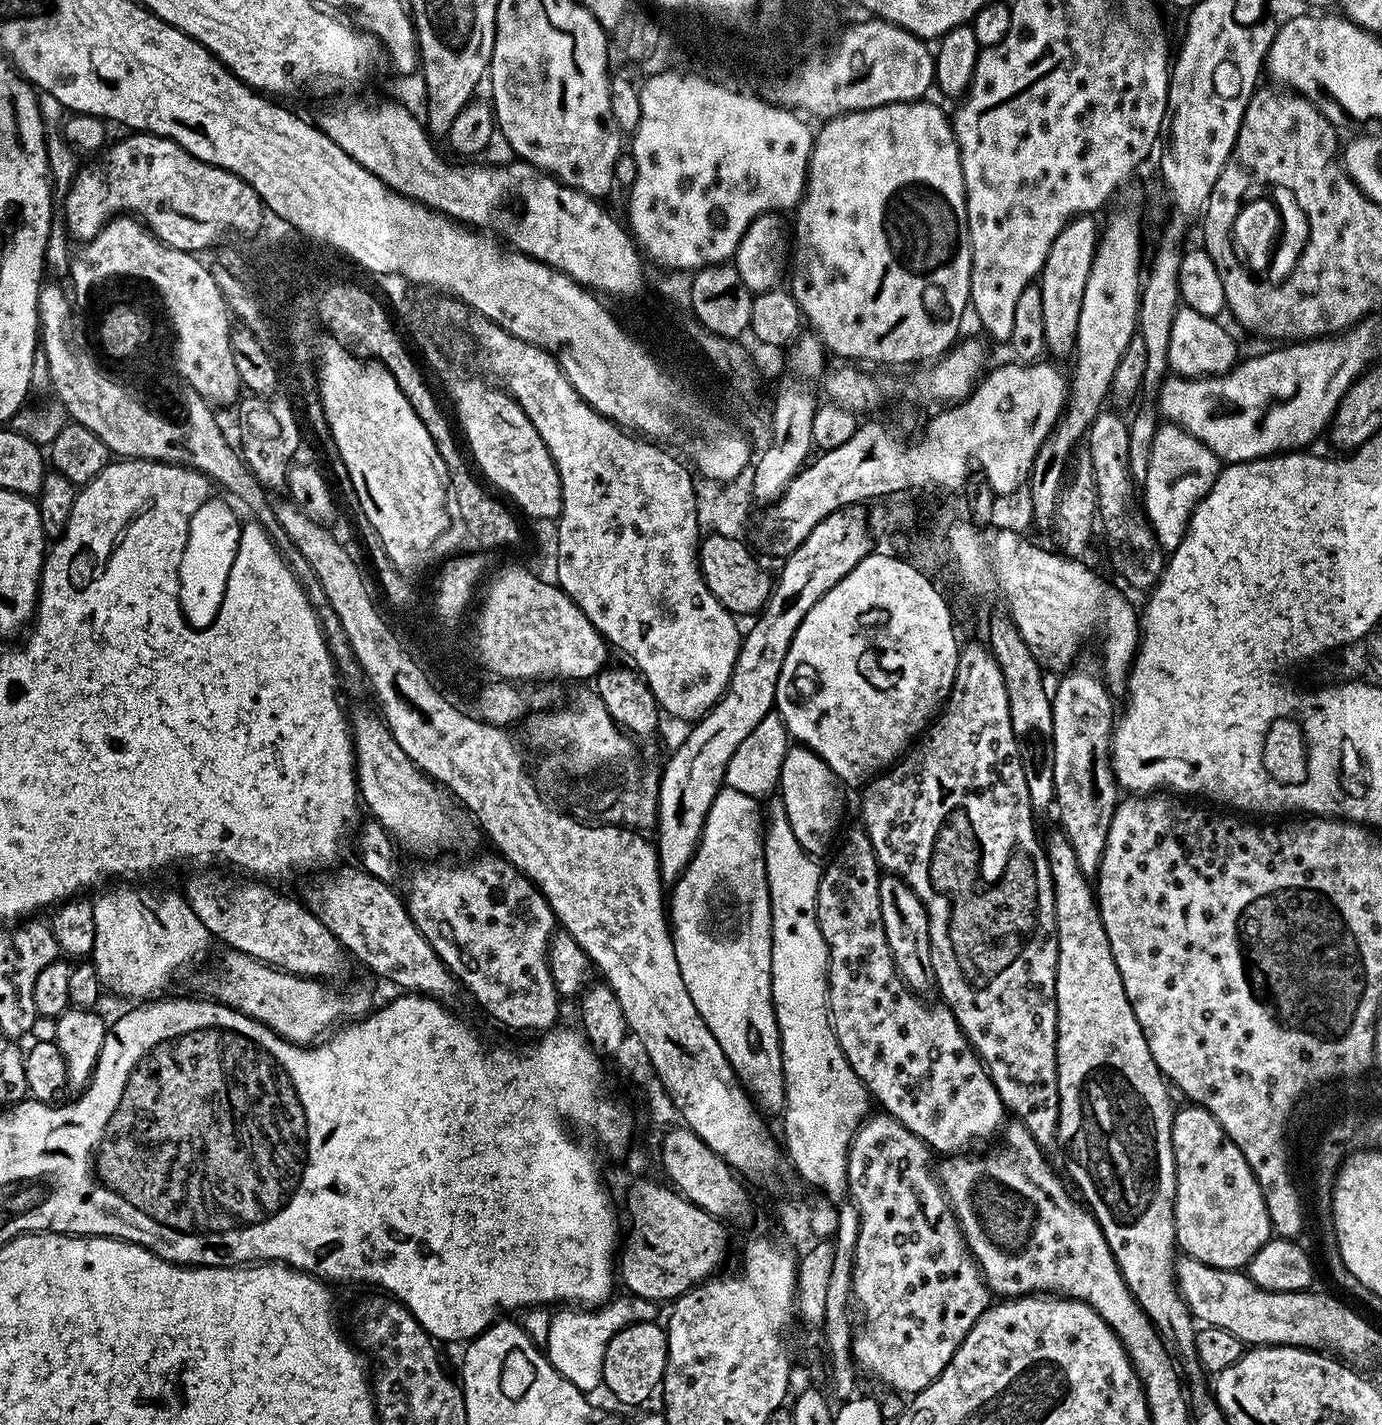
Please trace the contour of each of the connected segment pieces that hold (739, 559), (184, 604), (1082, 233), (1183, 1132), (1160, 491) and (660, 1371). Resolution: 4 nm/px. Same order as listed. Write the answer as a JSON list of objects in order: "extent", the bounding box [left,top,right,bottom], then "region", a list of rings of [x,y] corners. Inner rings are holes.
[{"extent":[698,534,774,614],"region":[[[712,534],[701,543],[698,549],[700,573],[704,575],[706,586],[710,586],[714,598],[718,598],[718,602],[722,602],[722,606],[733,614],[741,614],[740,612],[759,613],[767,604],[774,587],[773,577],[771,575],[768,577],[756,565],[756,560],[746,545],[744,540]]]},{"extent":[178,496,243,631],"region":[[[216,496],[209,497],[189,522],[189,536],[178,572],[179,604],[185,620],[196,631],[211,627],[216,620],[243,531],[233,508]]]},{"extent":[1038,215,1098,356],"region":[[[1091,215],[1075,217],[1069,220],[1065,228],[1054,238],[1050,254],[1046,254],[1044,269],[1041,270],[1038,283],[1042,294],[1042,322],[1046,322],[1047,351],[1056,356],[1073,355],[1076,347],[1078,318],[1082,309],[1082,298],[1086,291],[1087,276],[1091,272],[1098,241],[1098,226]]]},{"extent":[1172,1106,1273,1270],"region":[[[1187,1106],[1172,1117],[1176,1163],[1174,1226],[1176,1247],[1206,1266],[1240,1270],[1266,1241],[1273,1239],[1266,1202],[1242,1150],[1204,1108]]]},{"extent":[1142,422,1220,550],"region":[[[1164,422],[1157,427],[1154,446],[1150,450],[1148,469],[1142,477],[1144,484],[1144,512],[1156,540],[1164,550],[1179,546],[1186,534],[1188,520],[1196,503],[1214,486],[1220,477],[1220,461],[1201,440],[1194,438],[1177,424]],[[1148,515],[1148,516],[1147,516]]]},{"extent":[603,1320,668,1406],"region":[[[651,1320],[633,1322],[610,1338],[603,1355],[603,1378],[605,1389],[608,1388],[618,1401],[636,1406],[644,1403],[652,1390],[663,1381],[665,1363],[668,1360],[668,1333],[659,1323]]]}]

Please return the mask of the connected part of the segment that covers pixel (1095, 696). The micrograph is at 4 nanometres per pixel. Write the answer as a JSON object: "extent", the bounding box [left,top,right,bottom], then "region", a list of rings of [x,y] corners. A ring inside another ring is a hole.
{"extent":[1050,667,1122,878],"region":[[[1073,667],[1071,670],[1065,671],[1059,677],[1060,685],[1057,686],[1056,692],[1051,693],[1050,699],[1052,701],[1052,761],[1054,762],[1054,790],[1056,791],[1056,799],[1054,801],[1054,808],[1060,811],[1060,824],[1064,837],[1070,842],[1070,846],[1074,846],[1074,858],[1078,858],[1078,866],[1084,875],[1092,878],[1099,873],[1100,863],[1102,862],[1102,854],[1106,850],[1106,838],[1110,834],[1110,822],[1116,813],[1116,806],[1122,799],[1121,789],[1116,783],[1116,776],[1112,772],[1112,730],[1114,727],[1114,712],[1112,716],[1112,696],[1108,693],[1109,685],[1105,683],[1099,675],[1095,676],[1088,668]]]}

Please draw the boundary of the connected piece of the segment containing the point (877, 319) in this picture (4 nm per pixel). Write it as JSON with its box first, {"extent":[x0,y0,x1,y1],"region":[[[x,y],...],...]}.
{"extent":[790,102,972,364],"region":[[[909,102],[906,104],[883,104],[877,108],[867,108],[861,112],[845,112],[842,116],[833,116],[827,121],[828,124],[821,132],[817,131],[812,146],[812,156],[808,159],[808,183],[804,186],[804,195],[795,209],[796,224],[794,220],[794,240],[800,243],[800,260],[793,259],[790,264],[790,280],[792,285],[790,291],[792,297],[798,302],[801,317],[806,321],[813,333],[819,336],[824,343],[825,349],[836,356],[845,356],[845,361],[860,362],[856,360],[873,360],[876,364],[912,364],[915,360],[935,361],[945,355],[957,343],[960,332],[959,316],[963,314],[964,308],[970,304],[970,270],[972,269],[972,247],[970,246],[970,234],[968,233],[968,203],[966,202],[966,190],[964,189],[964,175],[962,174],[962,162],[960,161],[960,143],[952,129],[949,113],[944,113],[936,104],[924,104],[928,102]]]}

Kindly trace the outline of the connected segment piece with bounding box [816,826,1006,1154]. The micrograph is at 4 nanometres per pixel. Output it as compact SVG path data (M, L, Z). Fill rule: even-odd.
M856 826L856 829L841 842L840 849L836 852L836 857L829 862L828 868L826 864L826 867L820 873L816 913L818 914L818 926L822 930L822 938L826 938L828 943L828 1011L832 1017L832 1029L838 1038L838 1046L842 1046L842 1054L846 1054L854 1074L858 1074L858 1078L868 1090L869 1097L875 1103L877 1100L884 1107L881 1109L887 1115L894 1117L898 1122L902 1122L902 1126L906 1126L906 1130L910 1130L919 1140L924 1141L929 1149L935 1150L937 1153L940 1151L940 1154L960 1154L965 1150L971 1149L968 1147L975 1140L984 1140L987 1136L994 1135L996 1131L997 1135L1005 1123L1006 1109L1004 1103L1000 1100L1000 1095L994 1086L994 1082L988 1077L987 1068L981 1062L978 1053L972 1049L972 1043L958 1026L958 1022L954 1018L952 1011L949 1010L948 1005L943 1002L927 1004L924 998L913 992L900 979L900 973L896 971L896 963L890 954L890 946L886 942L886 930L882 926L882 906L878 902L881 875L882 869L876 860L872 837L860 826Z

